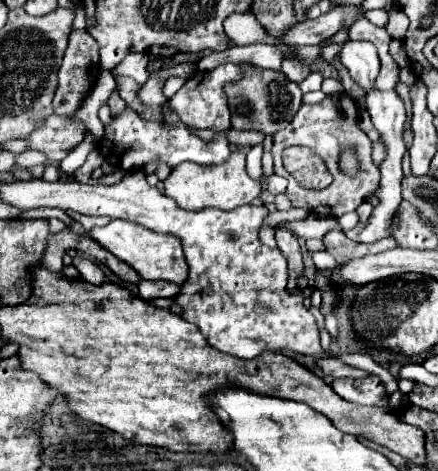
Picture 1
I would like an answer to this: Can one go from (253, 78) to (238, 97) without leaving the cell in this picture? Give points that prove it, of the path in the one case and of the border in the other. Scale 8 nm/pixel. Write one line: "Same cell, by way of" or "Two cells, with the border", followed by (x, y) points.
Same cell, by way of (249, 89)

